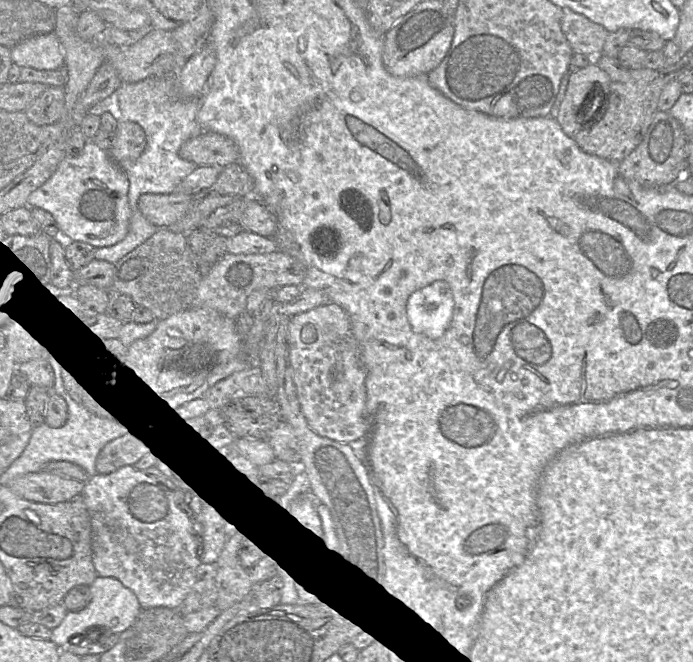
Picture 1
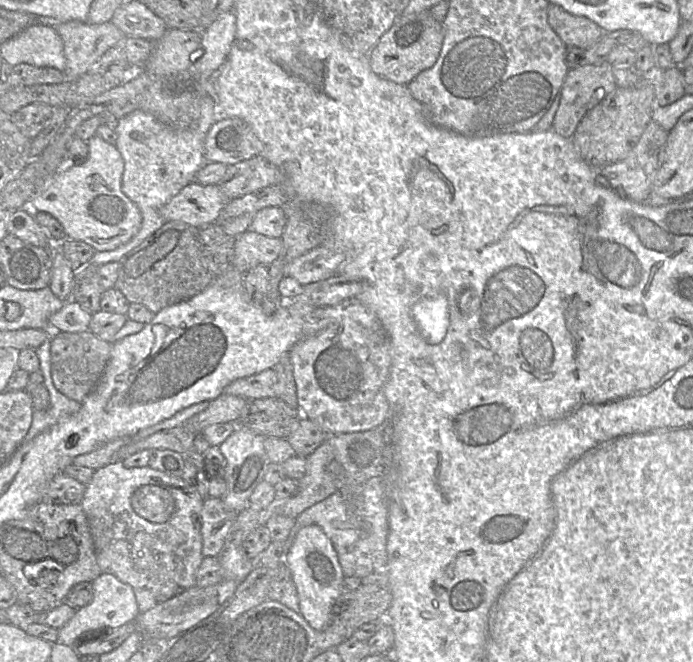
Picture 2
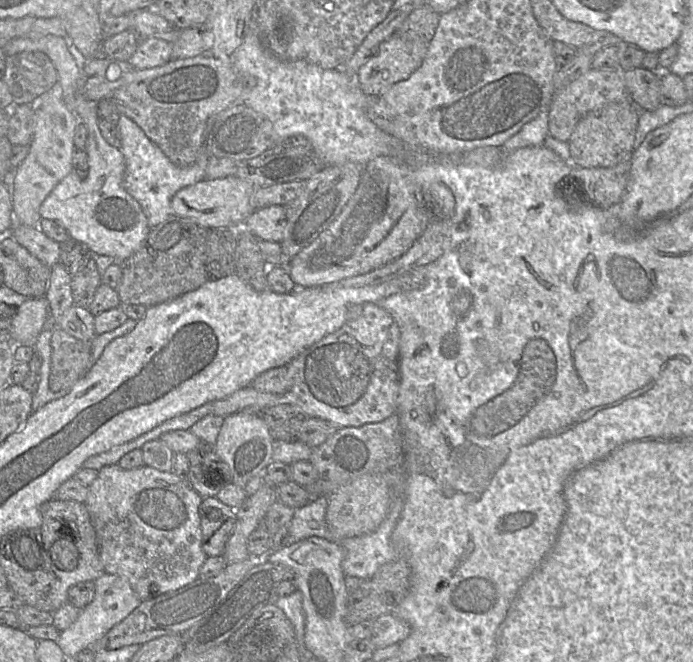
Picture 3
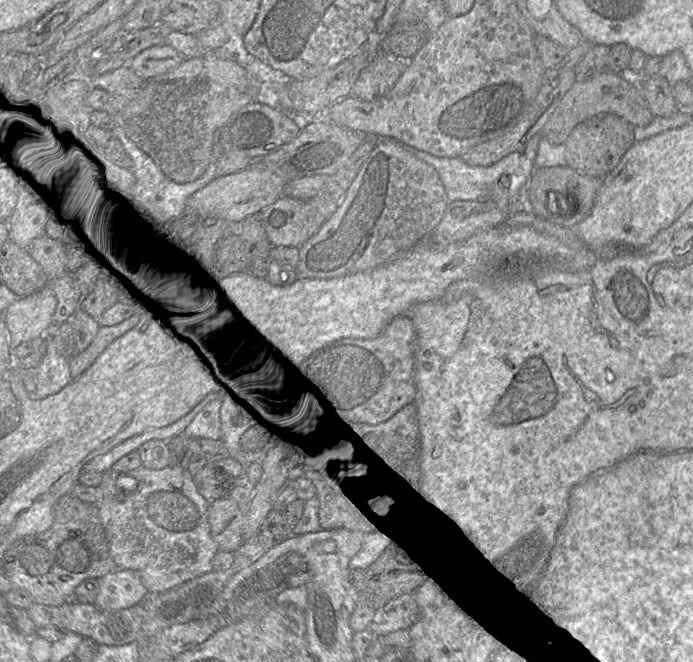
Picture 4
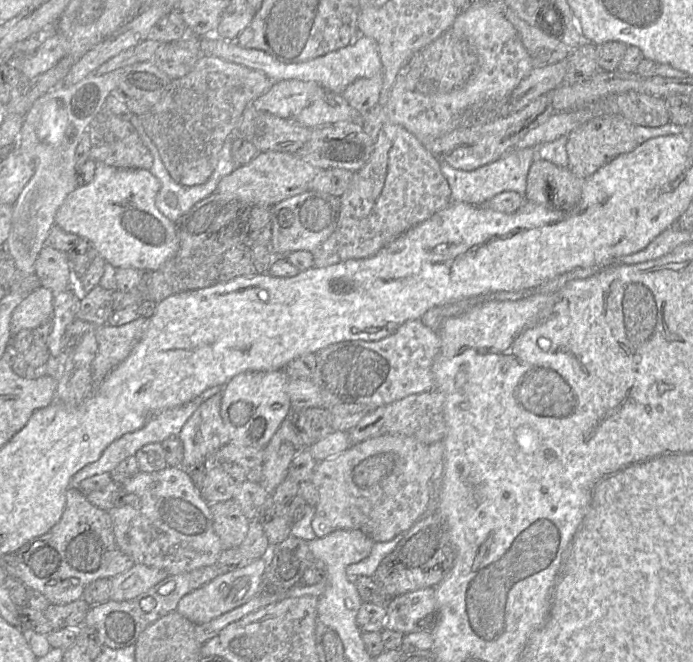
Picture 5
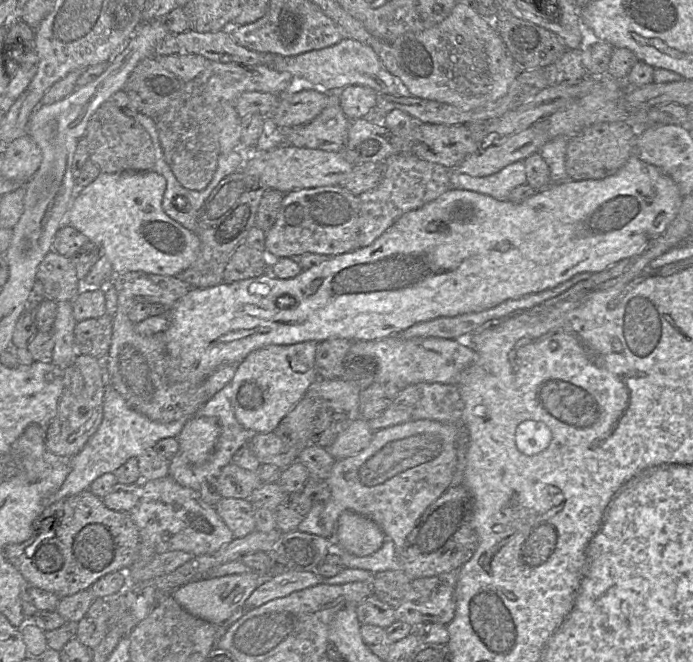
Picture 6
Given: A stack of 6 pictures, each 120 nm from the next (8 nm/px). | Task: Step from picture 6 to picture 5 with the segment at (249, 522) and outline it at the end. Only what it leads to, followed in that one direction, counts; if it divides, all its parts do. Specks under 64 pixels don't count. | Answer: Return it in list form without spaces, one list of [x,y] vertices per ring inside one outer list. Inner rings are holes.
[[[234,500],[210,504],[213,527],[224,549],[237,548],[244,541],[250,520]]]

